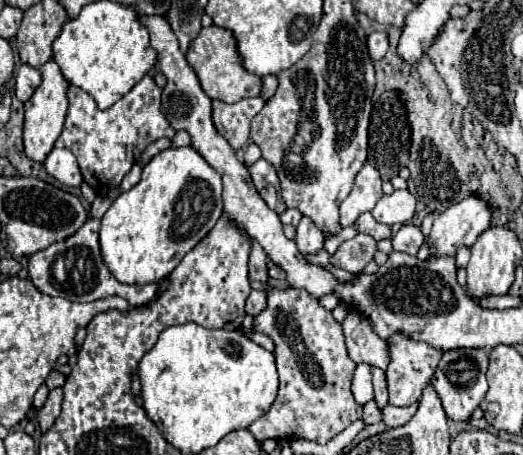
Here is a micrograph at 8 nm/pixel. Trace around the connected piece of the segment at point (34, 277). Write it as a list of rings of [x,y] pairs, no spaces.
[[[87,219],[85,225],[73,233],[69,239],[61,243],[53,243],[43,251],[37,251],[35,255],[29,257],[29,279],[31,283],[45,295],[49,297],[65,297],[75,303],[89,303],[97,299],[105,299],[111,295],[119,295],[127,299],[133,307],[147,305],[151,299],[157,295],[157,283],[149,285],[125,285],[119,283],[109,269],[105,267],[105,261],[101,257],[99,249],[99,221],[97,219]]]

